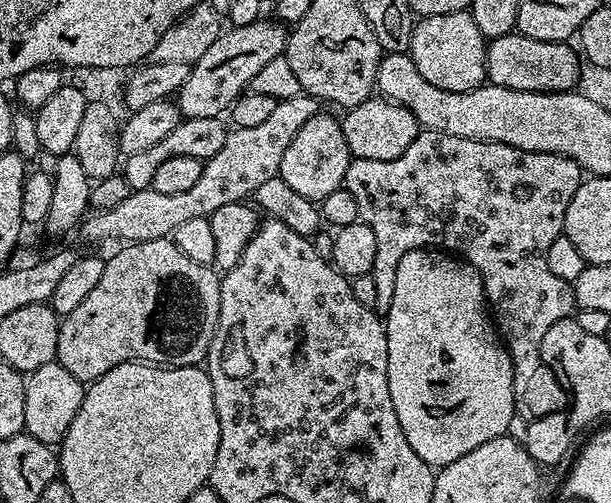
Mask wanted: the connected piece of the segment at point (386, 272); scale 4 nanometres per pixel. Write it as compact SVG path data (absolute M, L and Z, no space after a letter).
M421 130L410 149L394 161L353 159L346 169L343 190L354 197L360 214L359 222L370 225L374 241L378 241L370 272L374 277L375 310L387 312L392 304L398 261L411 251L443 249L478 269L487 306L494 316L498 334L508 348L514 373L514 405L517 416L524 421L554 415L563 412L566 407L565 384L555 370L546 369L540 350L542 337L546 337L550 325L558 325L558 321L573 314L576 296L573 284L550 273L546 253L550 253L550 245L554 245L564 230L566 205L570 205L570 197L574 197L581 182L580 166L570 157L426 130Z

